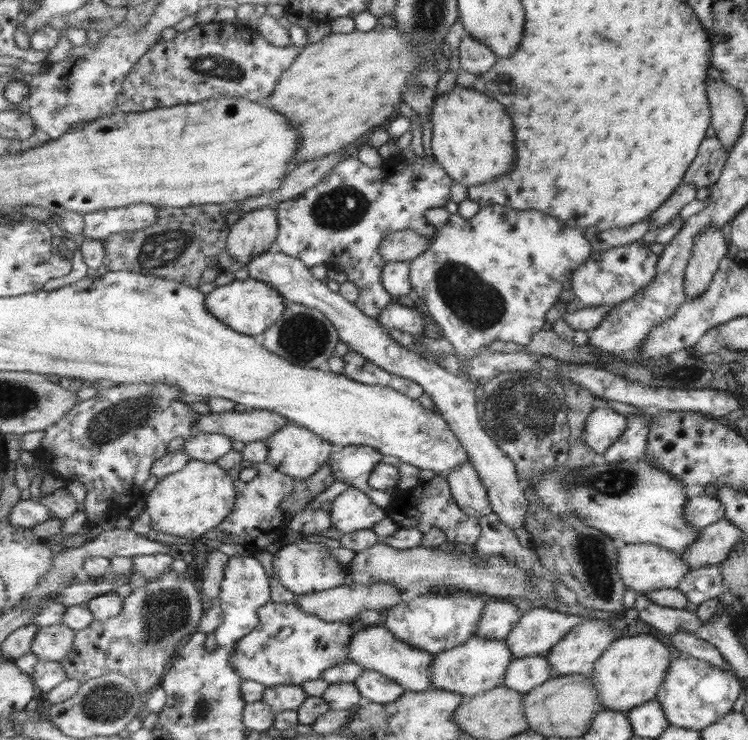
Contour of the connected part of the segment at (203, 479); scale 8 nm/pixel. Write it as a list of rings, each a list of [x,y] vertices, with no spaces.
[[[192,460],[184,470],[158,480],[145,499],[145,508],[153,530],[197,538],[216,530],[233,513],[237,496],[237,485],[228,470],[223,470],[215,462]]]

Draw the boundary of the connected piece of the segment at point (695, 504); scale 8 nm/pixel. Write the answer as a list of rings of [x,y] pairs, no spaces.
[[[703,495],[690,496],[683,506],[683,517],[687,525],[693,525],[701,530],[703,527],[717,522],[722,517],[720,496]]]

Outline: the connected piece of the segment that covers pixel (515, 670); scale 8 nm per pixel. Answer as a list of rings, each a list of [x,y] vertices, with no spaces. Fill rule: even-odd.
[[[547,654],[516,658],[507,668],[503,685],[522,693],[528,693],[535,686],[559,677],[559,671],[551,665]]]

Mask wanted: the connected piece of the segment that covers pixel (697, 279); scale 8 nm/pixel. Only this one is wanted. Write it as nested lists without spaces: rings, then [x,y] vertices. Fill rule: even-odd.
[[[705,227],[693,237],[693,249],[683,272],[683,291],[691,299],[701,295],[709,285],[721,258],[730,255],[725,228]]]

